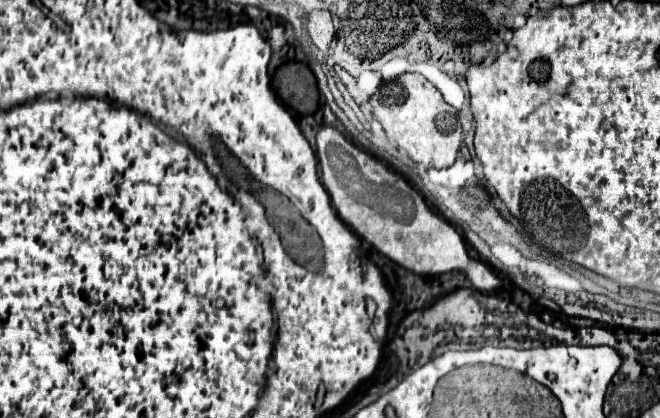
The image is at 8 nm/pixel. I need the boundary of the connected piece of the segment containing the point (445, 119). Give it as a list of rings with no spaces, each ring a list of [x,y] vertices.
[[[403,74],[383,84],[379,94],[371,96],[373,116],[381,122],[389,142],[405,150],[415,164],[429,168],[447,168],[455,162],[463,134],[453,108],[443,100],[441,92],[421,74]]]

